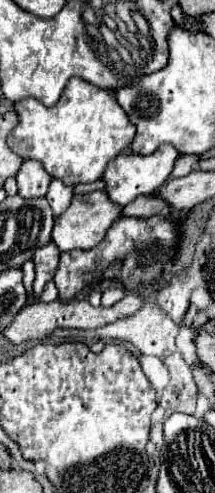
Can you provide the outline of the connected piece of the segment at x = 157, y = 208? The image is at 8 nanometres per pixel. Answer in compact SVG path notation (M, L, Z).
M142 194L140 198L136 198L128 206L124 206L122 216L142 216L142 218L148 218L148 216L166 214L166 212L168 212L168 204L164 202L164 198L154 196L154 194L152 196Z

